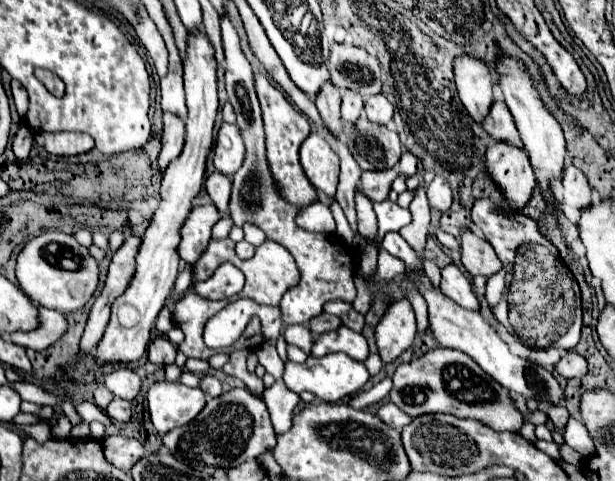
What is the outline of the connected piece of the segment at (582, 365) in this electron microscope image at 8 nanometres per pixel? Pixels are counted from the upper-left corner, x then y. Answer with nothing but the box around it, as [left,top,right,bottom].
[554,351,588,379]

